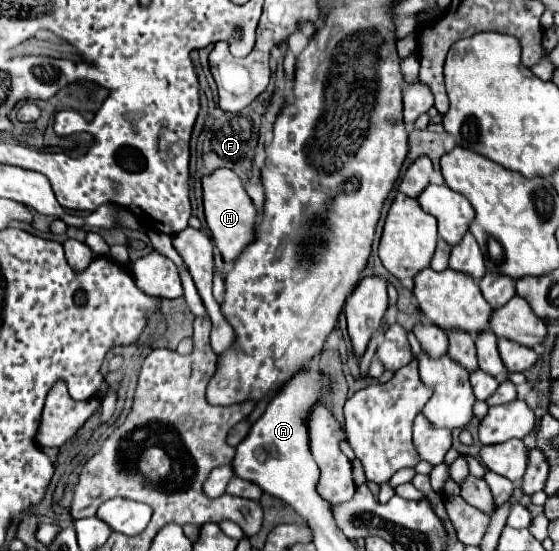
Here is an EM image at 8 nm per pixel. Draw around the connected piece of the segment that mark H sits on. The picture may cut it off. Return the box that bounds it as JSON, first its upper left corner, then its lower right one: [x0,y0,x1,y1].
[202,167,258,263]

